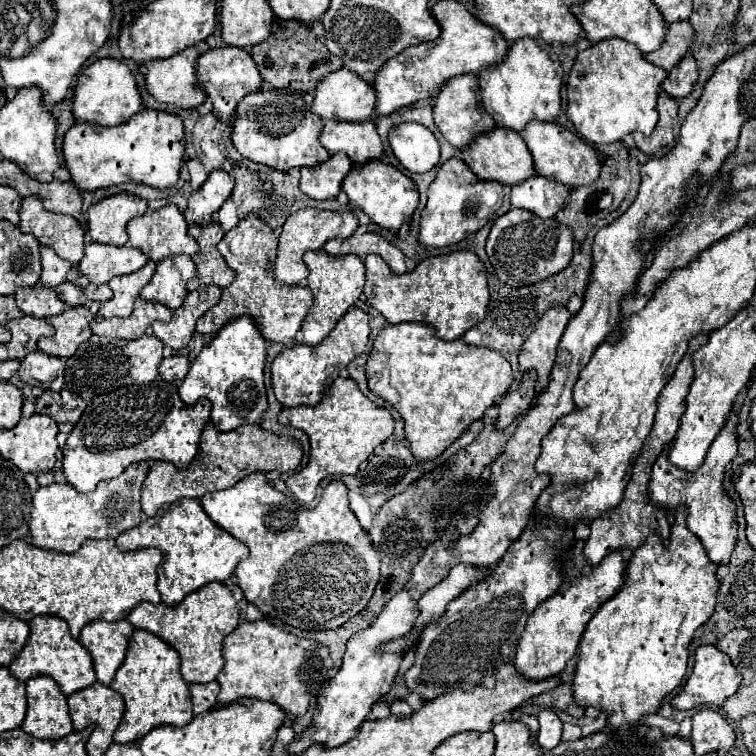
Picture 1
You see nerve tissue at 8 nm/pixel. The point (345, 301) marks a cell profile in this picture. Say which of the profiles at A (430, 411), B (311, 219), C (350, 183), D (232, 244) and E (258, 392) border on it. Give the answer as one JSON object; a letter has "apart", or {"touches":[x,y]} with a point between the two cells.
{"A":"apart","B":{"touches":[306,263]},"C":"apart","D":{"touches":[311,307]},"E":"apart"}

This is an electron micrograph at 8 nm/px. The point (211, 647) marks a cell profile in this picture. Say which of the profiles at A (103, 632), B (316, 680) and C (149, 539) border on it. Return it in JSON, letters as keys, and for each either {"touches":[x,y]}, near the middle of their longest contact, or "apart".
{"A":{"touches":[131,623]},"B":{"touches":[221,649]},"C":{"touches":[192,591]}}

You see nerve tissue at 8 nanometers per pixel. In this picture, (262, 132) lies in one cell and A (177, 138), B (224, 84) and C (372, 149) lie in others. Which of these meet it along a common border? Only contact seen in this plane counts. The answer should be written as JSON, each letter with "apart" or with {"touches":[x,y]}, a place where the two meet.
{"A":"apart","B":{"touches":[241,99]},"C":{"touches":[320,140]}}

